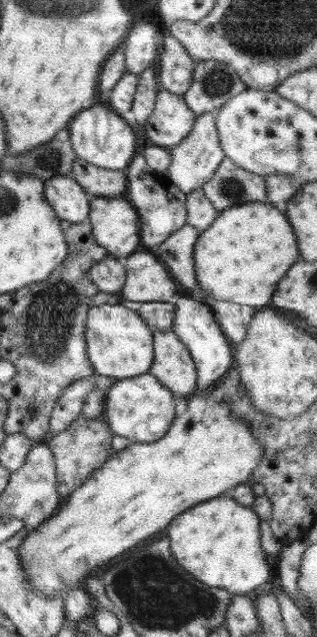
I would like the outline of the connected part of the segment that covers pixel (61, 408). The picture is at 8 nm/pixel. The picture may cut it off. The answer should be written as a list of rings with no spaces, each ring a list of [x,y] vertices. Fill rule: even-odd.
[[[94,372],[93,376],[76,380],[74,384],[66,387],[58,397],[49,420],[50,436],[66,430],[81,414],[85,398],[91,390],[106,392],[114,382],[111,377],[104,377]]]

